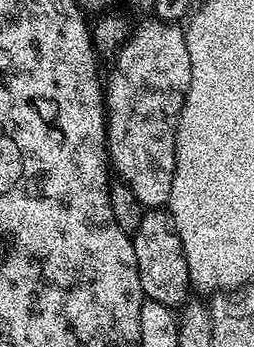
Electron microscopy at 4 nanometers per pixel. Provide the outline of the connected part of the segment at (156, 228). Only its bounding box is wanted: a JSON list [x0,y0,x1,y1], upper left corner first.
[131,209,192,309]

